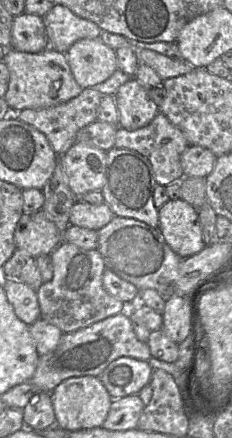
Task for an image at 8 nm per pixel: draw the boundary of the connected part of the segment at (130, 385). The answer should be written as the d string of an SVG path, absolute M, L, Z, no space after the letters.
M119 357L98 377L114 400L138 394L142 387L150 383L152 373L153 368L148 361Z

